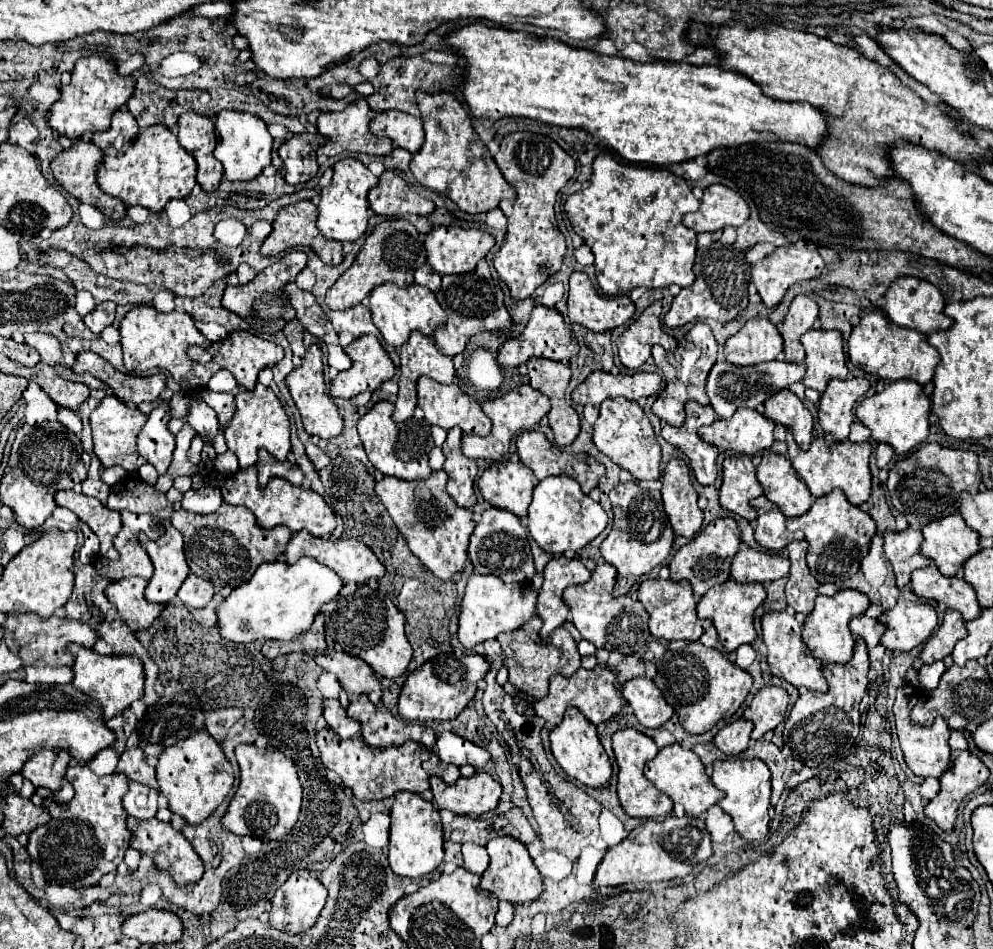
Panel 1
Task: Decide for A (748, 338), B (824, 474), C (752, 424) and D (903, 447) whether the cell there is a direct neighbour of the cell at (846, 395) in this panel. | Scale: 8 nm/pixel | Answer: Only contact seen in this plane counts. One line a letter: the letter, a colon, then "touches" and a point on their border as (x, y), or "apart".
A: apart
B: touches (837, 440)
C: apart
D: touches (856, 408)

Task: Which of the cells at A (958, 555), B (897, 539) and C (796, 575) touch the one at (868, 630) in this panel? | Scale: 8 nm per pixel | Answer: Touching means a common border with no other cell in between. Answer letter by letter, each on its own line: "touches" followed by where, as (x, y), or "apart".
A: apart
B: apart
C: apart

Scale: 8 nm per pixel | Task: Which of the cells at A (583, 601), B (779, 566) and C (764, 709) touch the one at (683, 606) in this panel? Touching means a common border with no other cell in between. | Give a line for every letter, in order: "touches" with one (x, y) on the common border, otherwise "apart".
A: touches (648, 615)
B: apart
C: apart

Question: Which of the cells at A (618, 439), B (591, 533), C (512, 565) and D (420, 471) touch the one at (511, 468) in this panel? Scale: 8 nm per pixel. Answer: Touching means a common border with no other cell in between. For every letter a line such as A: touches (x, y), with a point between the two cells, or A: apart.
A: apart
B: touches (531, 499)
C: touches (506, 509)
D: apart

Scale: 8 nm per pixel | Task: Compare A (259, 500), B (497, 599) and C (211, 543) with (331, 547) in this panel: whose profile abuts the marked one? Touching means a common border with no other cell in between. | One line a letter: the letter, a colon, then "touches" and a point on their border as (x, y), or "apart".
A: touches (311, 533)
B: apart
C: touches (288, 542)

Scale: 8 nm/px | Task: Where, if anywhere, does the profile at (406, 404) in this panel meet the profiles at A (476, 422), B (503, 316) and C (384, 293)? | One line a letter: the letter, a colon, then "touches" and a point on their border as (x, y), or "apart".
A: touches (433, 380)
B: touches (439, 349)
C: touches (411, 333)

